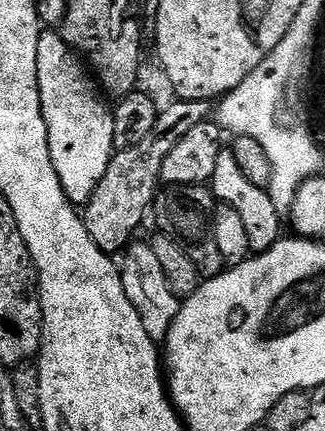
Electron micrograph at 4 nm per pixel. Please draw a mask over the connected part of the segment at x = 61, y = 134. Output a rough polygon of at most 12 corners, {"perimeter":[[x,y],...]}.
{"perimeter":[[45,29],[38,88],[54,170],[88,205],[116,150],[89,67]]}

